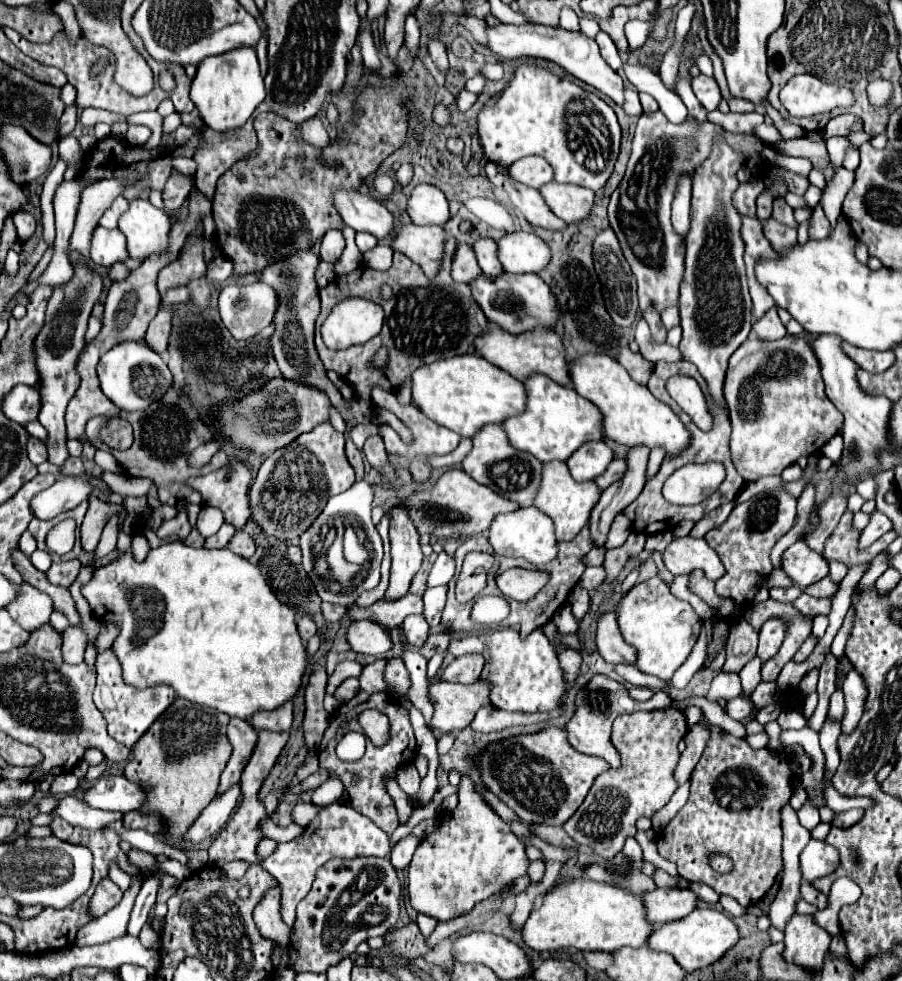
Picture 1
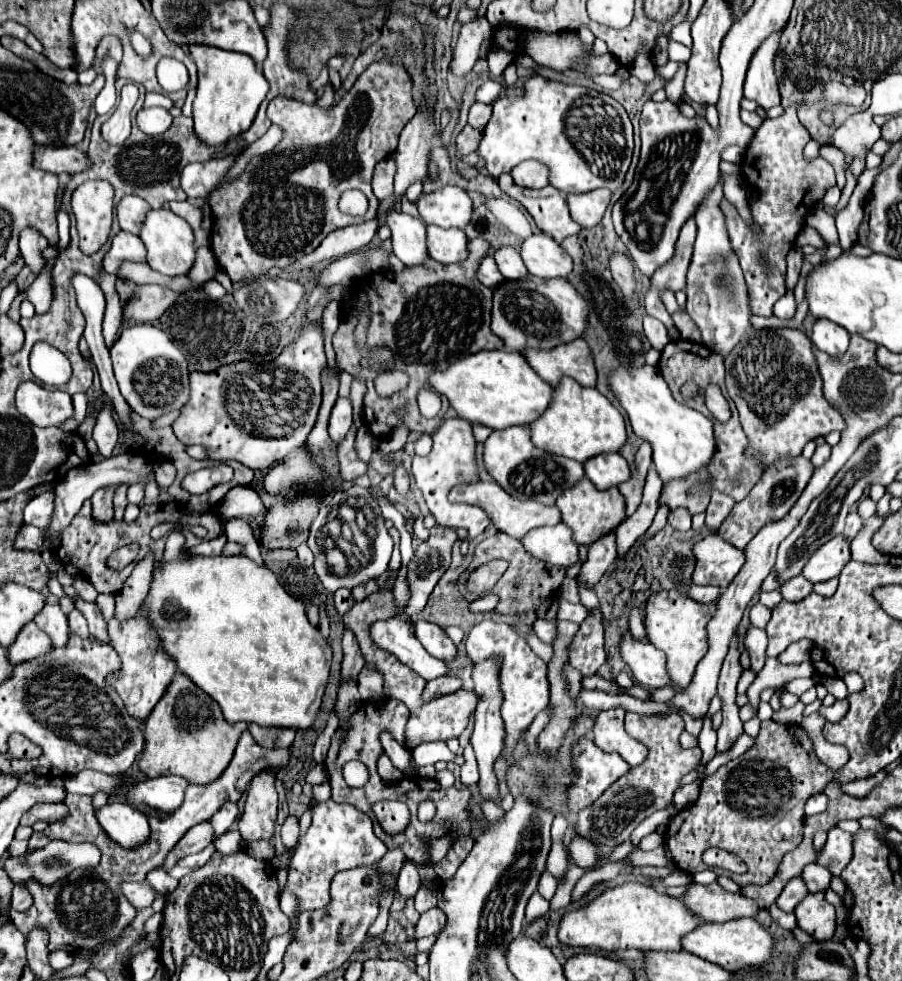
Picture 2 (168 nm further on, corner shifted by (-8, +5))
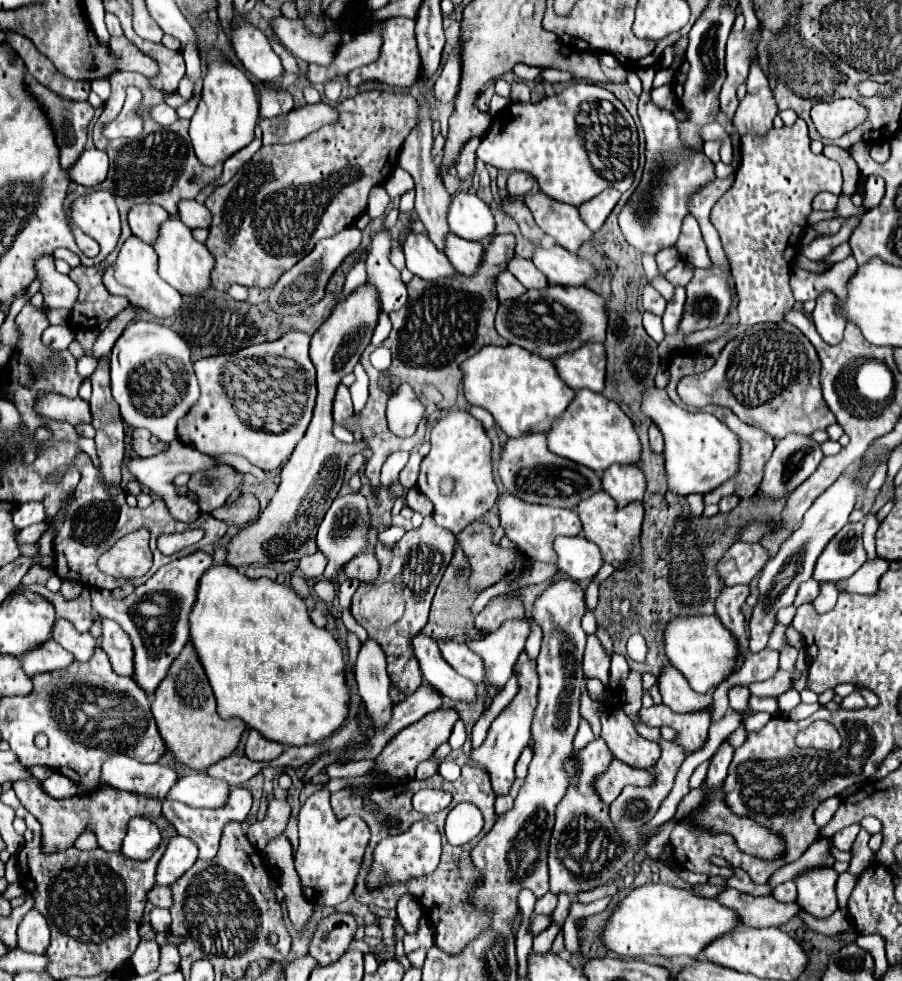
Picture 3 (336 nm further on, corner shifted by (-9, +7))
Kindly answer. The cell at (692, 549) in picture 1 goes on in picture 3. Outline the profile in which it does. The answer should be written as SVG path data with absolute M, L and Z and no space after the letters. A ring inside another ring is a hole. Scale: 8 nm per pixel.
M736 541L722 555L722 559L716 565L716 571L724 587L748 585L752 577L764 569L766 561L768 553L764 553L762 545Z

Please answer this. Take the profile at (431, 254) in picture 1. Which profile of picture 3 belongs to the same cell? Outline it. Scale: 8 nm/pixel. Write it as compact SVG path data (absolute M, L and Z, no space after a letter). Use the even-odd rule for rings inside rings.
M448 233L448 237L446 237L444 255L452 263L452 267L460 273L468 273L468 275L476 273L476 265L480 263L482 251L484 251L482 243L456 237L454 233Z

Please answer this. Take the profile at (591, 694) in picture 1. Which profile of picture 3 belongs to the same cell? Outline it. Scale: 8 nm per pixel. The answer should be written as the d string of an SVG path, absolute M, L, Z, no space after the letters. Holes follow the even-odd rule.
M612 709L602 715L600 737L606 741L612 755L630 767L650 769L660 757L660 747L642 739L622 709Z

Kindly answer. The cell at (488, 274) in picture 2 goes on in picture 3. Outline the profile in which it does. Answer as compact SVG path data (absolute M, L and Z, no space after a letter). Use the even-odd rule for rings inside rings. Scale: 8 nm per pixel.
M500 271L496 277L496 289L498 289L498 299L506 301L508 297L518 297L518 293L524 293L526 287L520 285L520 281L508 273L508 271Z

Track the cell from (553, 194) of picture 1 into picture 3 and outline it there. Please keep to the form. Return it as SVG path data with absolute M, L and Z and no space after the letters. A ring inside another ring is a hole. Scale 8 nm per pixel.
M604 189L600 195L596 195L594 199L582 203L580 209L580 217L582 221L592 229L598 231L600 225L606 221L606 217L610 215L610 211L614 209L614 205L620 199L620 191L616 189Z

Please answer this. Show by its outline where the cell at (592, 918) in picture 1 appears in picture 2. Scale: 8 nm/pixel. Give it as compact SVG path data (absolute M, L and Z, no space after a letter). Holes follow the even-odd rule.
M625 883L603 891L593 903L571 911L561 919L559 941L565 945L597 947L601 951L639 949L639 951L681 951L681 939L699 927L699 919L681 899L655 891L647 883Z

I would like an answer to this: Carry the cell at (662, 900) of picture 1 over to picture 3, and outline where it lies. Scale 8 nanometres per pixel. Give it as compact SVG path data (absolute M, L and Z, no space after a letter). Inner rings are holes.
M732 887L716 895L716 901L736 911L744 927L772 927L772 925L778 927L800 911L796 903L782 903L772 895L754 897Z

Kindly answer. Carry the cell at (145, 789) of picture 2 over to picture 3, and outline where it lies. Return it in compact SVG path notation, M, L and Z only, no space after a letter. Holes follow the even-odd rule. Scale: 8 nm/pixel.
M188 773L178 777L166 799L186 803L188 807L220 807L228 791L228 785L220 779L212 779L206 773Z

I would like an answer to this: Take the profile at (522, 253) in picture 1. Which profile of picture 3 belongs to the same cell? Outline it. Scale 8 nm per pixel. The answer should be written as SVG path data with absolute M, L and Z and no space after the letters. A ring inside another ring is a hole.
M554 245L550 249L536 247L532 263L548 277L552 285L584 285L584 281L588 281L588 277L594 273L588 261L572 255L560 245Z

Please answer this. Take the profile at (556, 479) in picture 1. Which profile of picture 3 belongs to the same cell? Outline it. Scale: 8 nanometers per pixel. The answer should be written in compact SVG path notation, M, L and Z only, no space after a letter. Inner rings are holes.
M598 491L592 497L578 503L576 513L582 521L582 535L596 543L604 561L612 563L614 567L624 567L626 561L636 561L640 555L640 525L644 517L644 507L640 501L630 501L628 505L620 507L608 493Z

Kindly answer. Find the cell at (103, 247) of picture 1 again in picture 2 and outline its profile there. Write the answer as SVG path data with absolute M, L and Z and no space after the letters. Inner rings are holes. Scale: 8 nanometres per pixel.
M121 231L113 237L111 249L107 251L107 255L103 259L103 269L109 275L115 275L123 261L133 261L133 263L147 261L147 249L143 247L143 241L137 235L131 235L125 231Z

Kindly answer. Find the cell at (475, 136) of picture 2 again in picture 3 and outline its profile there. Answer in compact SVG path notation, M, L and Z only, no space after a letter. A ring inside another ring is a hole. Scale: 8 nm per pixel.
M472 137L470 141L464 143L464 147L460 149L460 155L456 159L456 171L458 171L458 177L460 181L464 181L472 171L474 171L474 163L476 163L476 147L478 147L480 139L478 137Z

